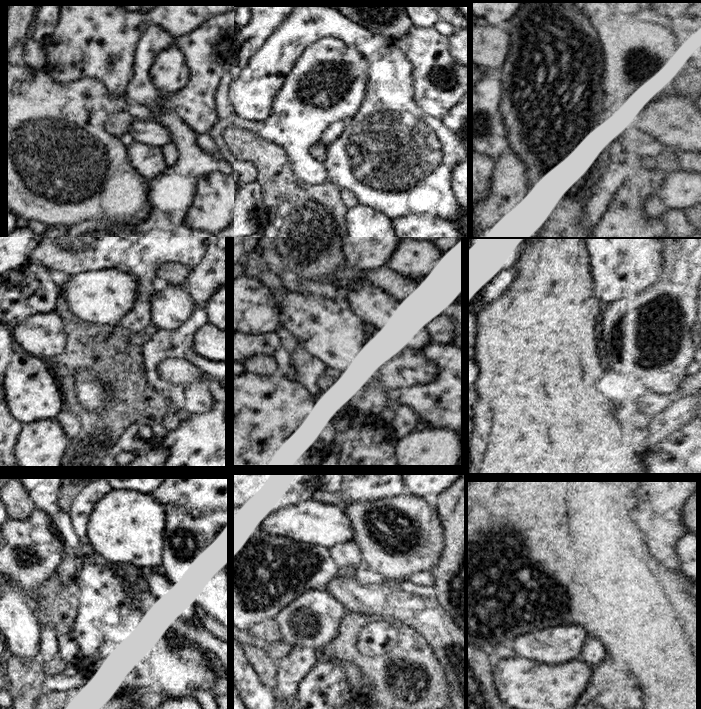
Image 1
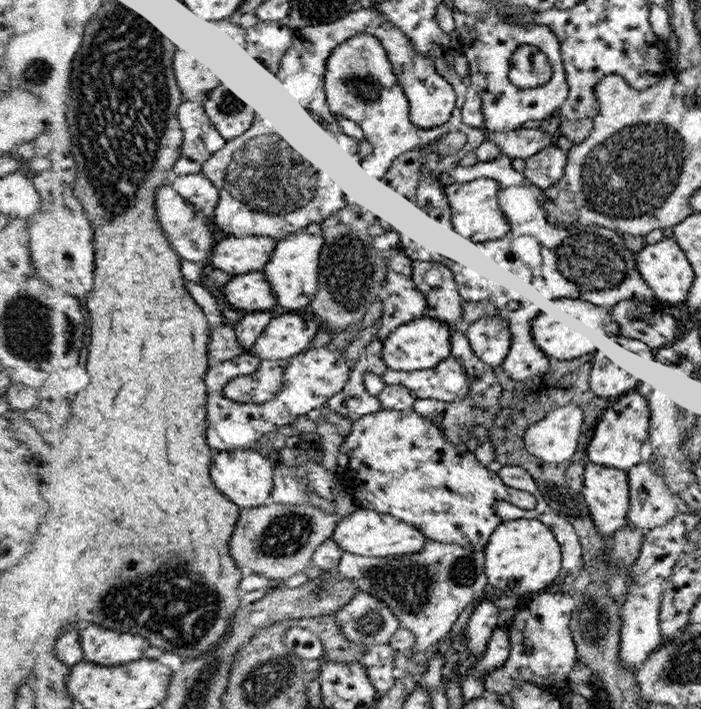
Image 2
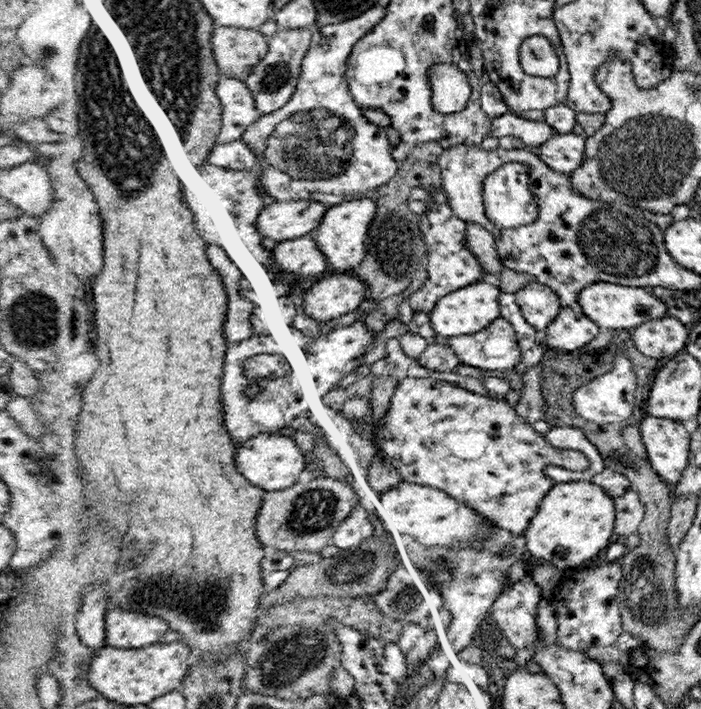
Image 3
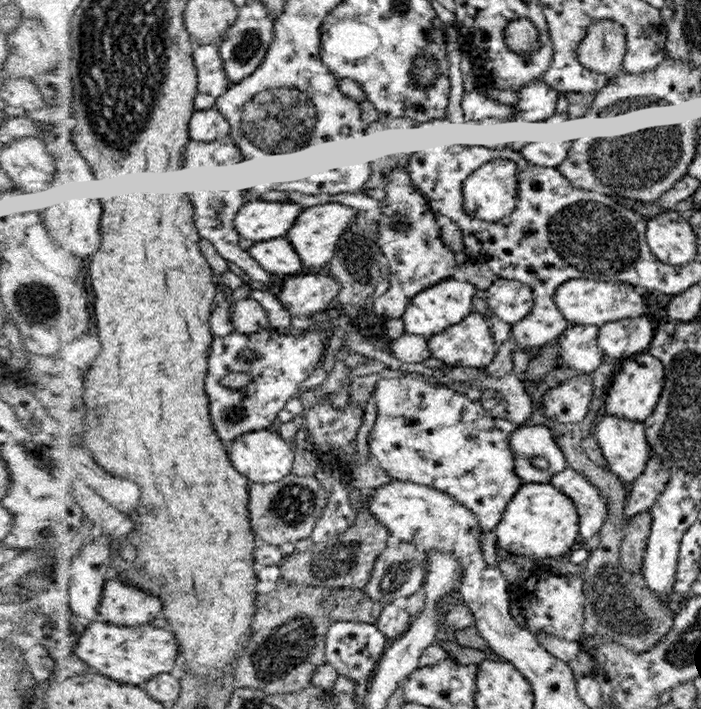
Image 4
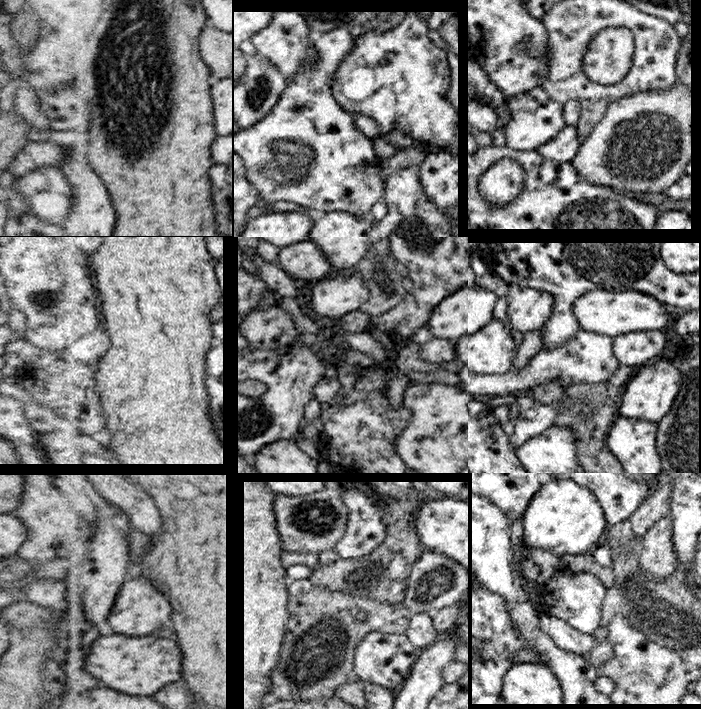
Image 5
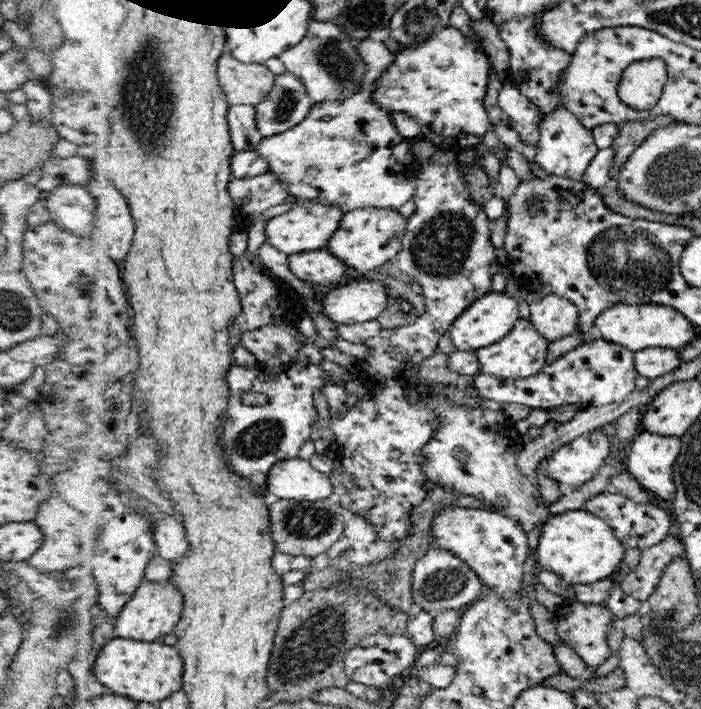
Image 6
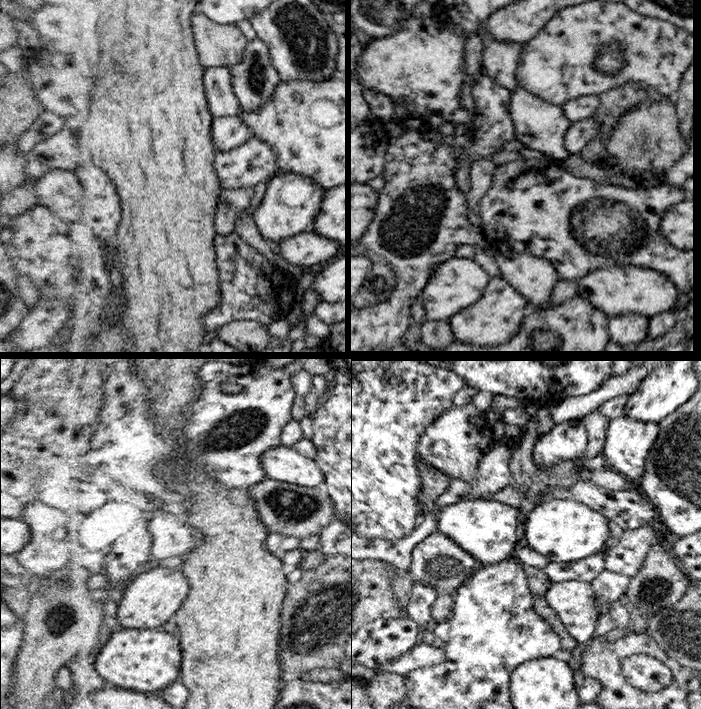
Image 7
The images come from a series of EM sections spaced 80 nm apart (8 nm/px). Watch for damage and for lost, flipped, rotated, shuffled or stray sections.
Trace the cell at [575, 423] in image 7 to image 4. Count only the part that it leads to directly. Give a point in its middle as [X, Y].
[529, 442]

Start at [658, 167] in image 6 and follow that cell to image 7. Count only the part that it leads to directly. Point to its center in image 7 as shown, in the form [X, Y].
[649, 139]

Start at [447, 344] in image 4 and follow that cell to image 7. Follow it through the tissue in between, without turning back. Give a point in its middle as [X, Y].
[497, 317]

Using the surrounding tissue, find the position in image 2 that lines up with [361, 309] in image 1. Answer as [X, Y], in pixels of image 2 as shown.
[293, 348]

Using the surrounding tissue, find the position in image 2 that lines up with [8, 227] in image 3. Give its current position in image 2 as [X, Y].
[0, 238]

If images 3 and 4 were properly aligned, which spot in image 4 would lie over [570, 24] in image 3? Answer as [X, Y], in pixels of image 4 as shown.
[558, 3]

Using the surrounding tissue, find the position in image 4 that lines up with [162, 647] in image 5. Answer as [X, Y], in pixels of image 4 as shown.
[151, 636]

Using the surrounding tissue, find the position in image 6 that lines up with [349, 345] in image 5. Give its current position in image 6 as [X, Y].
[362, 357]

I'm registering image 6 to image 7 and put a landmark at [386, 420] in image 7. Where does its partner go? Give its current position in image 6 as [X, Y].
[404, 427]

